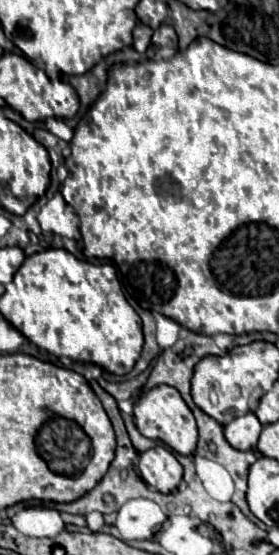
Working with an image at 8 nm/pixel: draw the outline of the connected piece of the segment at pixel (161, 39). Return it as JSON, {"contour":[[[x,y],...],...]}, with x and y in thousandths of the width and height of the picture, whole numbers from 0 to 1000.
{"contour":[[[584,43],[570,54],[556,54],[545,65],[545,79],[634,86],[634,61],[606,43]]]}

